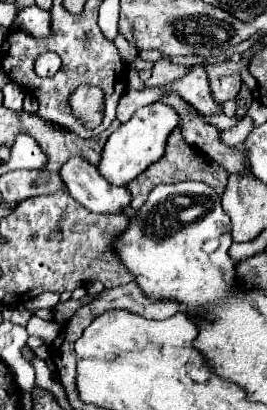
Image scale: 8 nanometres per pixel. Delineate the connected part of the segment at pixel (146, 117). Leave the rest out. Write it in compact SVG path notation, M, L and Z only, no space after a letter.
M162 101L150 103L142 109L138 109L136 115L132 115L130 121L122 123L106 141L102 151L102 161L98 165L98 171L104 179L108 179L114 185L126 185L134 177L138 177L148 165L158 161L164 155L166 139L168 135L178 127L180 117L178 111Z

